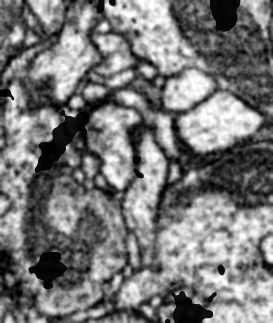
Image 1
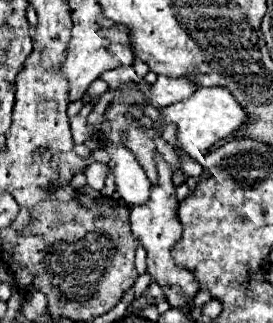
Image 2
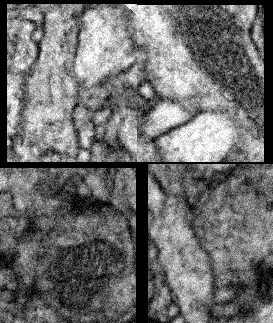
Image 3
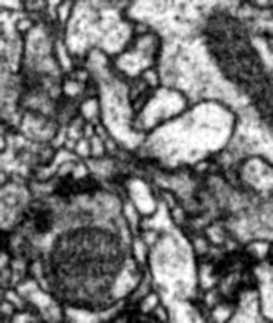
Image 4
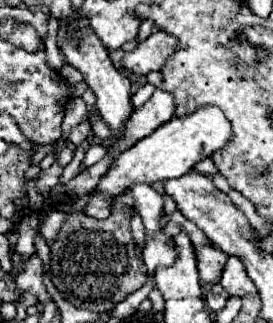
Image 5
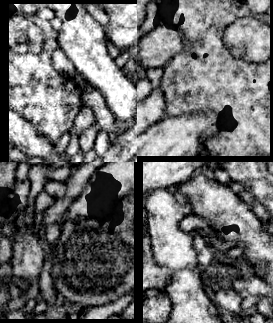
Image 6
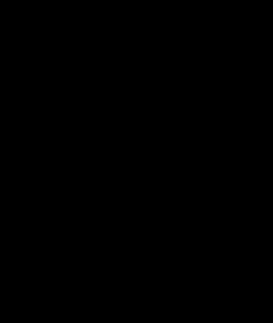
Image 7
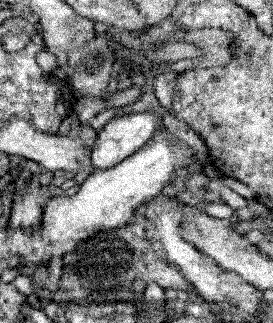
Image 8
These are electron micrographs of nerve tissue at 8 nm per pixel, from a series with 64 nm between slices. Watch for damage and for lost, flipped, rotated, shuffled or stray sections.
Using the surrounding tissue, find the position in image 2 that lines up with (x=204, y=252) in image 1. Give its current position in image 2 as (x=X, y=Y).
(x=211, y=260)

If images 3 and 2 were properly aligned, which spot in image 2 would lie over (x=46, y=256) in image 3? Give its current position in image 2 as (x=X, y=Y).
(x=47, y=249)

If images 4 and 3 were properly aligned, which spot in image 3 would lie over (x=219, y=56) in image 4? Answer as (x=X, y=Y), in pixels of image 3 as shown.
(x=202, y=52)

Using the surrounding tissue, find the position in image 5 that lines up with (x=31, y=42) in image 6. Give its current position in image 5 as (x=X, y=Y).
(x=22, y=39)

